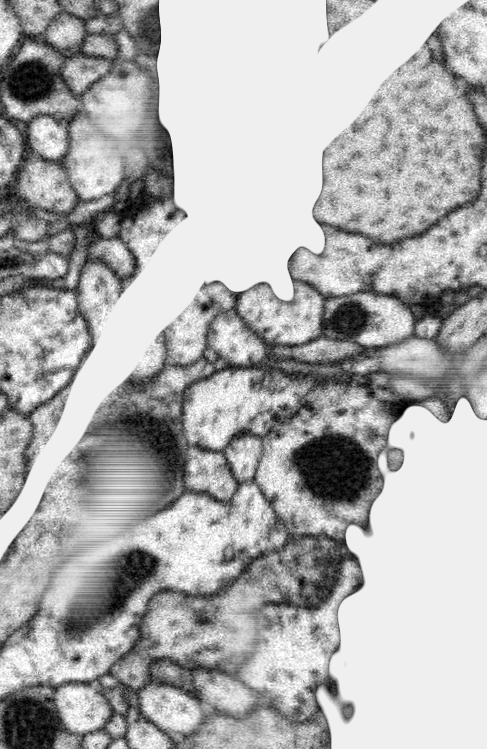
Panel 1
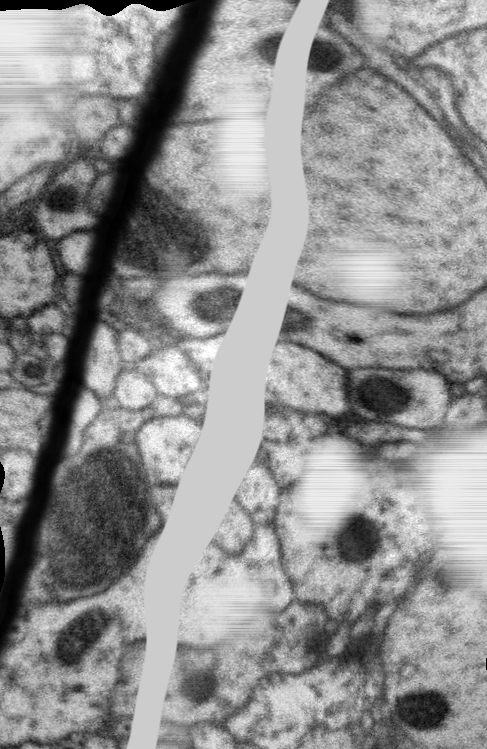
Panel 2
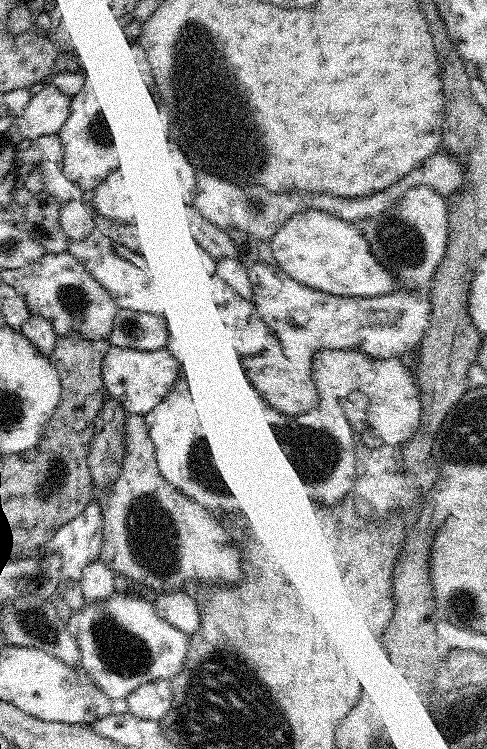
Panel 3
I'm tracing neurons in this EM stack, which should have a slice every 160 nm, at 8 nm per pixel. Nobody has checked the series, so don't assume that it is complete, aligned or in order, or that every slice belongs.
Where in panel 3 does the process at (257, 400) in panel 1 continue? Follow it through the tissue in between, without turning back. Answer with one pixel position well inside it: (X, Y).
(141, 381)

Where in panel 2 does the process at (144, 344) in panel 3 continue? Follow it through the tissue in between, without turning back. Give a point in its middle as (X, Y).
(135, 390)

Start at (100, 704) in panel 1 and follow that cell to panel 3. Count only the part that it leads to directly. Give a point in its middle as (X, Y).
(39, 686)

